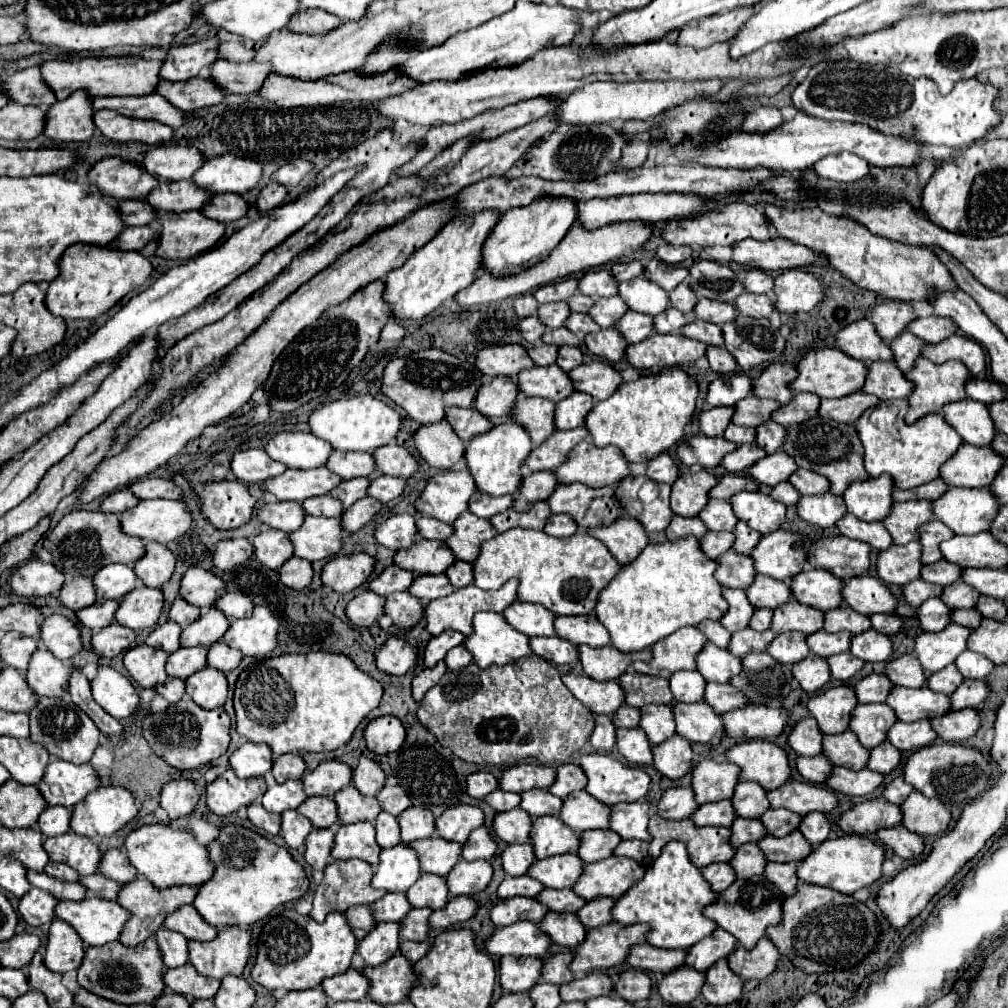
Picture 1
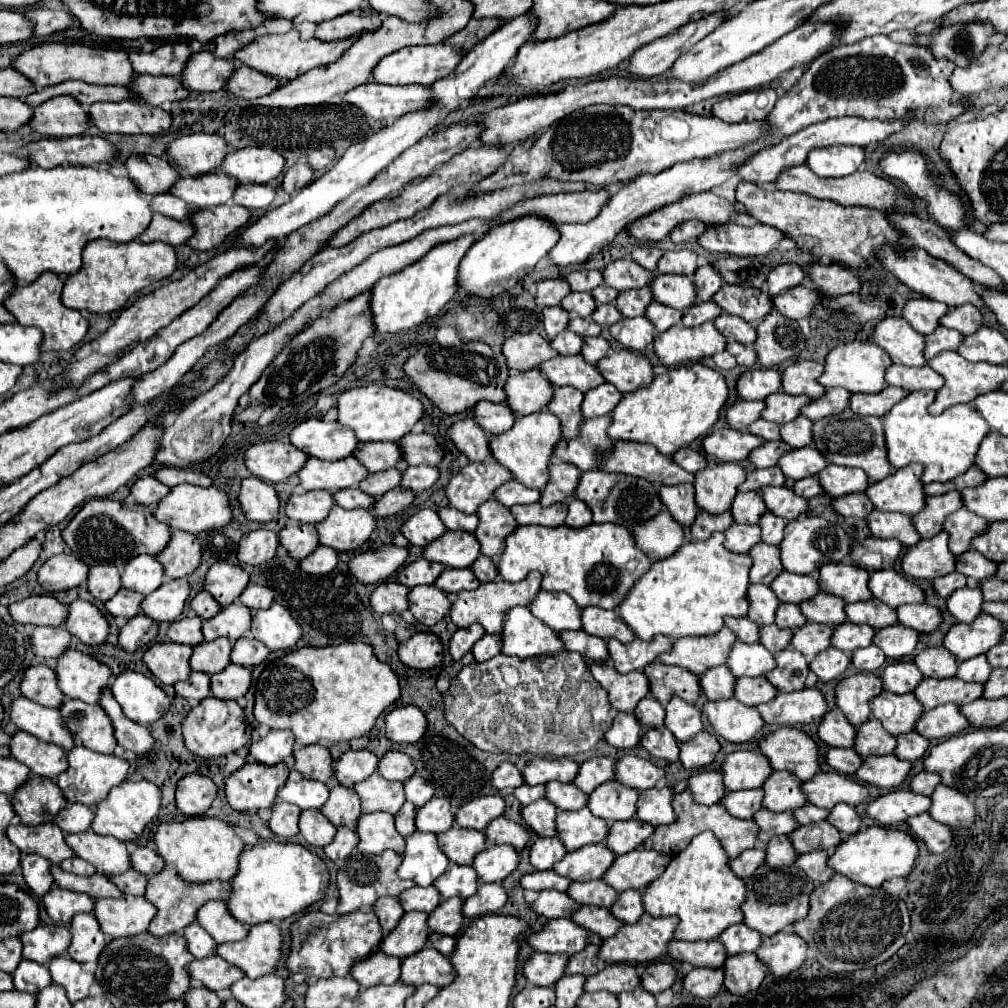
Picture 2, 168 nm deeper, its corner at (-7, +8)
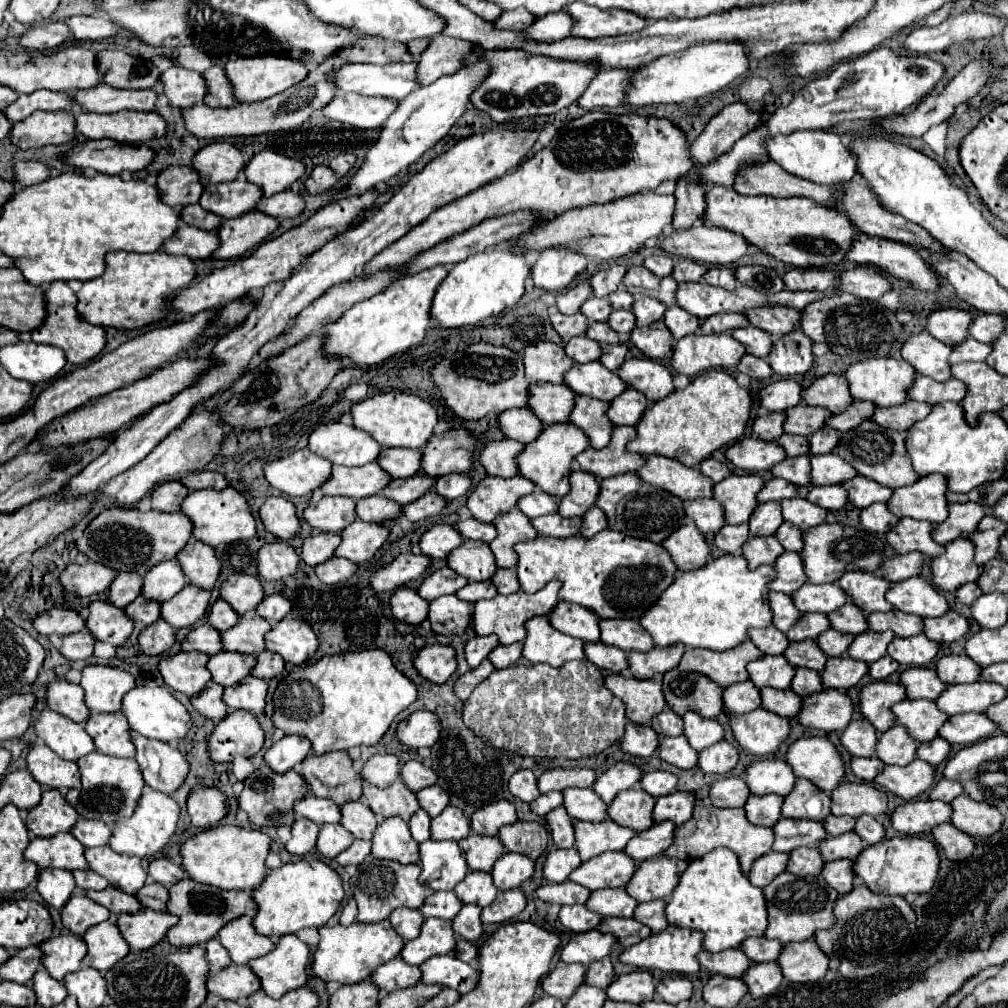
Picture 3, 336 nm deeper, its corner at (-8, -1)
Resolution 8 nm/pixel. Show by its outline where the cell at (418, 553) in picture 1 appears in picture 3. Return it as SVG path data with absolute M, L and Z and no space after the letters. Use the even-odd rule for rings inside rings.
M464 541L456 551L448 555L448 567L468 581L486 581L494 575L496 563L488 543Z

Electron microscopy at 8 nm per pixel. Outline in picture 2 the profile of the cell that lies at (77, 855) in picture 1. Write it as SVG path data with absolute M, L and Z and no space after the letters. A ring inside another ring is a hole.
M89 830L83 834L67 834L65 840L75 856L91 862L99 874L117 876L131 868L127 846L117 838L99 836Z

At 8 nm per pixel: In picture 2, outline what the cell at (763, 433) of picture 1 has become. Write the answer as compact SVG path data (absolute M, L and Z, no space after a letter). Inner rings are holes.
M799 416L797 420L789 422L789 424L783 424L781 426L781 438L783 442L787 442L791 448L801 448L801 446L807 446L811 444L811 426L813 426L813 420L805 418L805 416Z

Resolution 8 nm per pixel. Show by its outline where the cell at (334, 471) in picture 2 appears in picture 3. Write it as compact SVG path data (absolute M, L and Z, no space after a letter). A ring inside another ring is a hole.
M368 463L362 467L336 467L330 473L330 479L320 485L324 495L342 495L354 501L370 495L382 493L382 487L390 483L390 475L386 475L376 463Z

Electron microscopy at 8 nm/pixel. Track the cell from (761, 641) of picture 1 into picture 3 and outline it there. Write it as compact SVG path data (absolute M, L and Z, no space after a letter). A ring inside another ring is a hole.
M810 639L790 641L790 645L784 651L784 657L794 667L808 667L808 669L814 669L814 671L822 671L824 663L826 663L826 655Z

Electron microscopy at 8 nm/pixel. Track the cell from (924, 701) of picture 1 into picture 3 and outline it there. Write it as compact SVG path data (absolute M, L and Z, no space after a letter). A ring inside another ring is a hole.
M974 681L968 685L948 685L934 703L946 715L962 713L962 711L950 711L952 707L964 709L964 713L970 713L970 711L984 713L988 705L998 703L1004 697L1006 697L1006 687L1000 687L998 683ZM968 707L974 707L974 709L968 709Z

